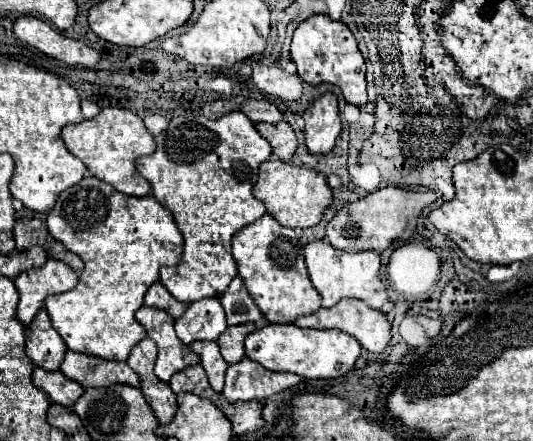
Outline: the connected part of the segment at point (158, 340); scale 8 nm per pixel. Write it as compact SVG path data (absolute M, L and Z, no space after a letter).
M140 307L136 313L136 321L146 329L148 337L154 339L154 343L158 345L158 357L154 369L158 379L170 381L170 377L176 371L200 363L200 357L176 337L174 319L166 311L154 307Z

